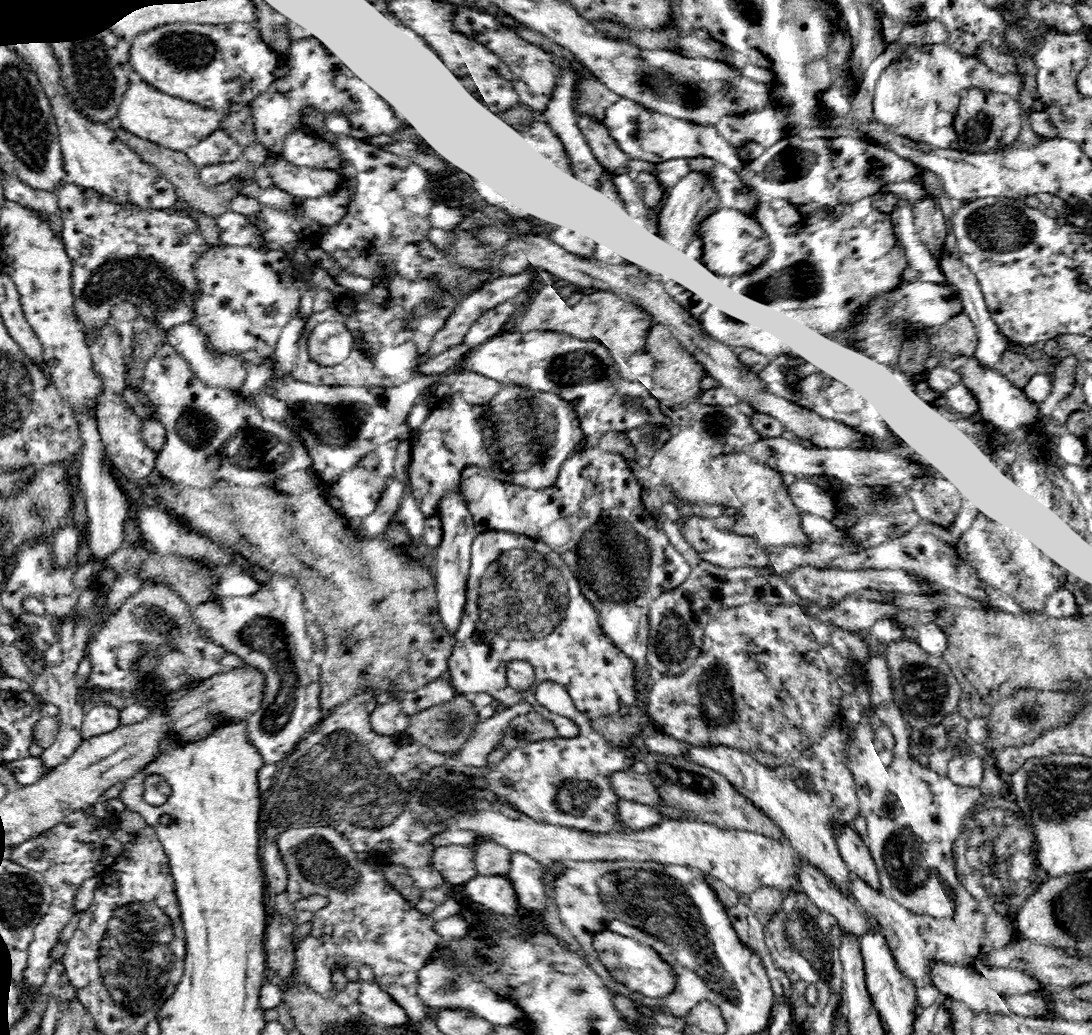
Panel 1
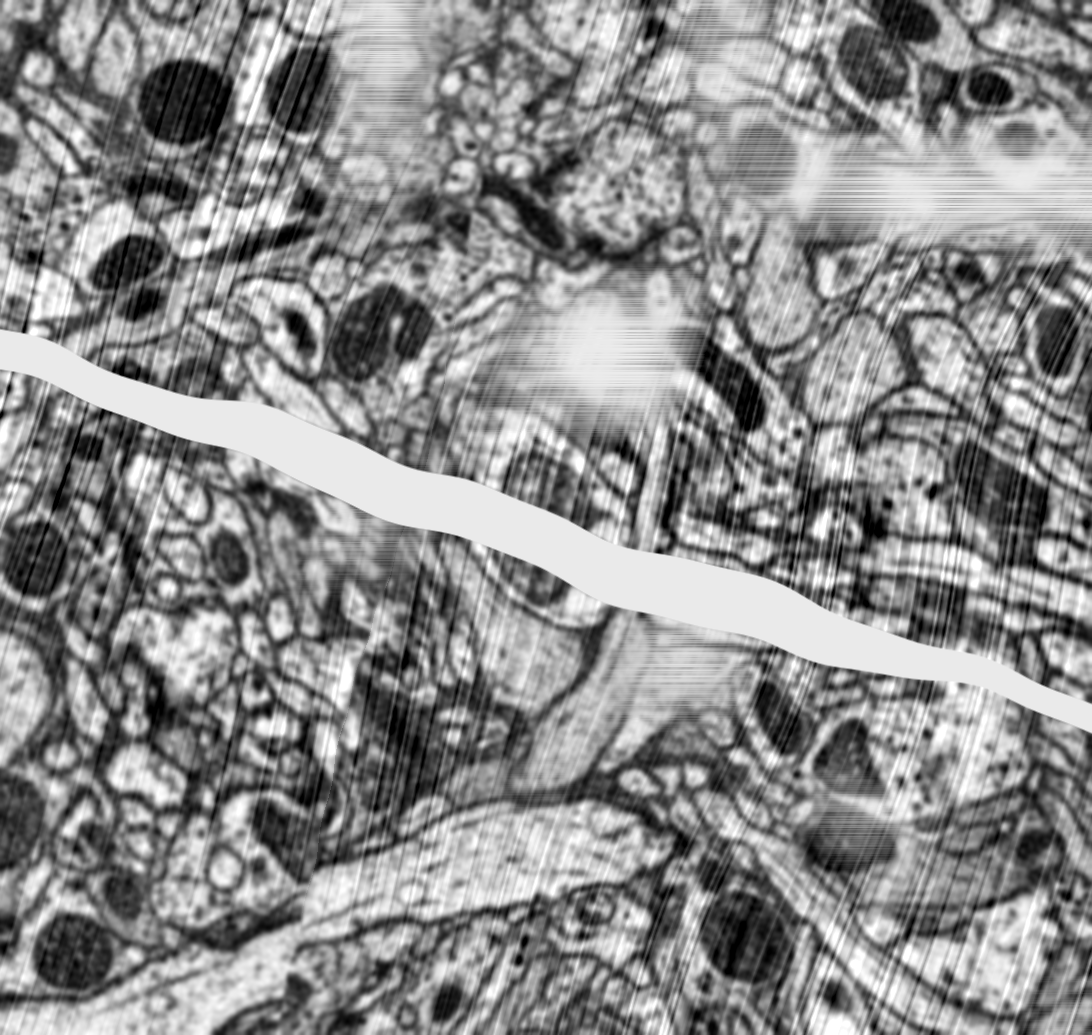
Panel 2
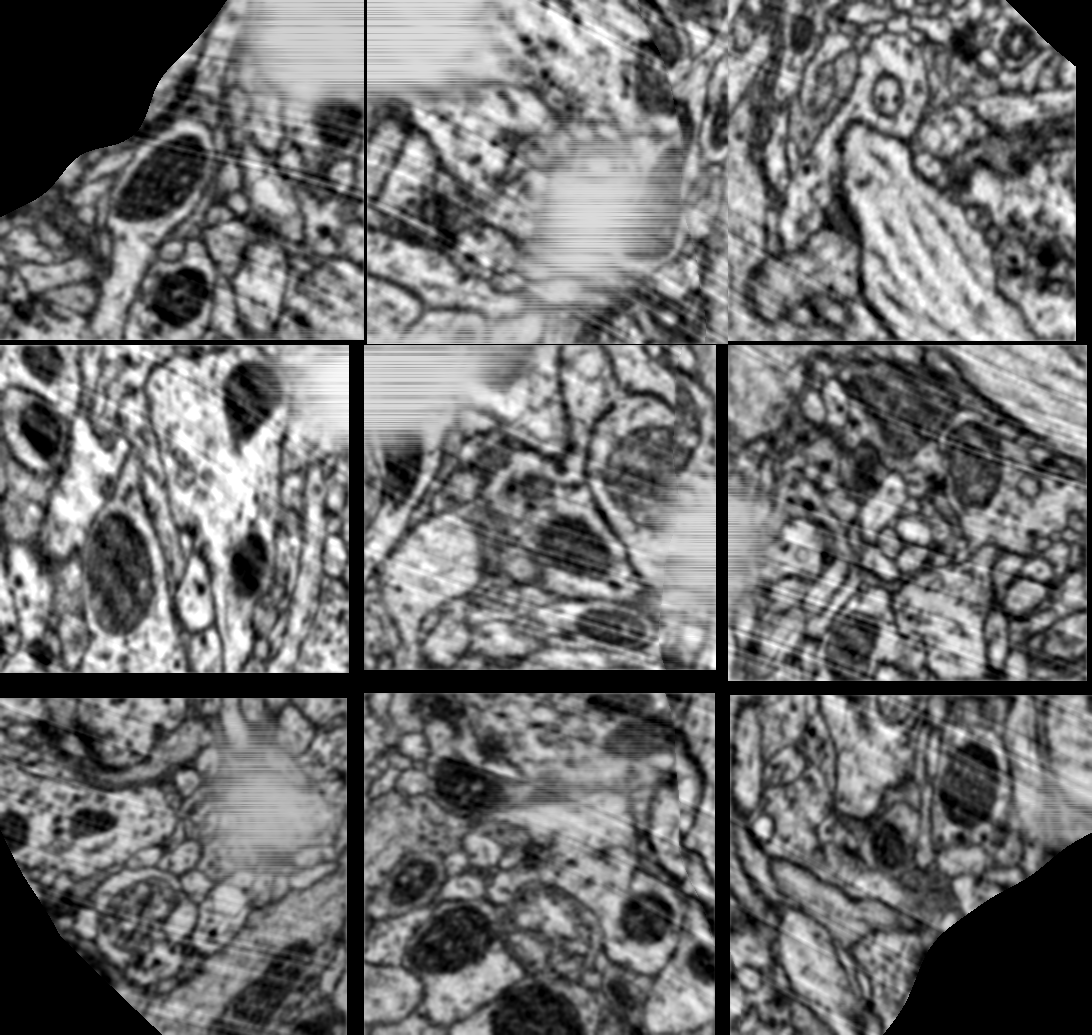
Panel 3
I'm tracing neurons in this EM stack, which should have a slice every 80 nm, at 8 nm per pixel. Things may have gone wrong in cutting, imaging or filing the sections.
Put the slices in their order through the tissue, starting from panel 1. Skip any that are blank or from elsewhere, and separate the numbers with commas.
1, 3, 2

